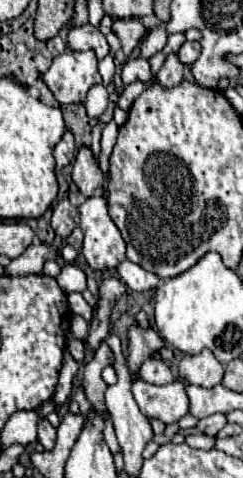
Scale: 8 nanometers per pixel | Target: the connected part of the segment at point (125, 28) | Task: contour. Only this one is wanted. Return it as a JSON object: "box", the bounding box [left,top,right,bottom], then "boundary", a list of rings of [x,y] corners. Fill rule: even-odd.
{"box":[113,19,145,55],"boundary":[[[117,19],[113,21],[113,33],[119,37],[123,53],[131,55],[131,51],[141,43],[145,35],[145,27],[141,19]]]}

